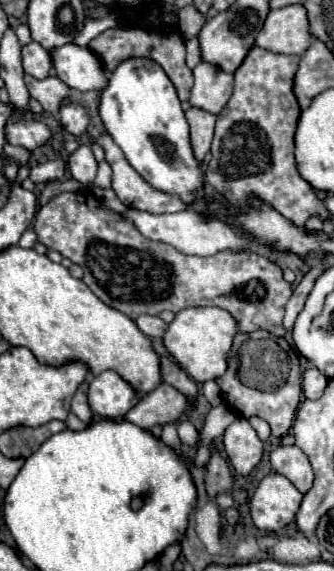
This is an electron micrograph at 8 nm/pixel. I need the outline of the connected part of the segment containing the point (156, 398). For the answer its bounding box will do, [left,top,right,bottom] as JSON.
[123,383,187,431]

